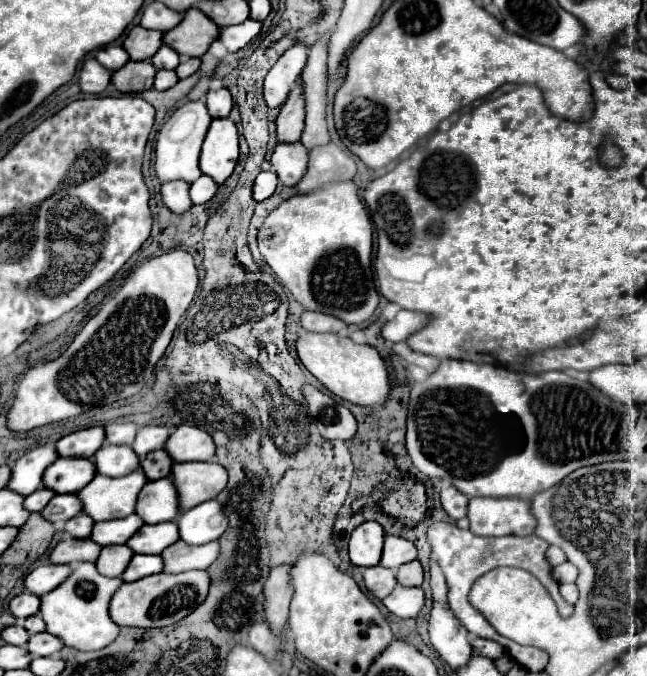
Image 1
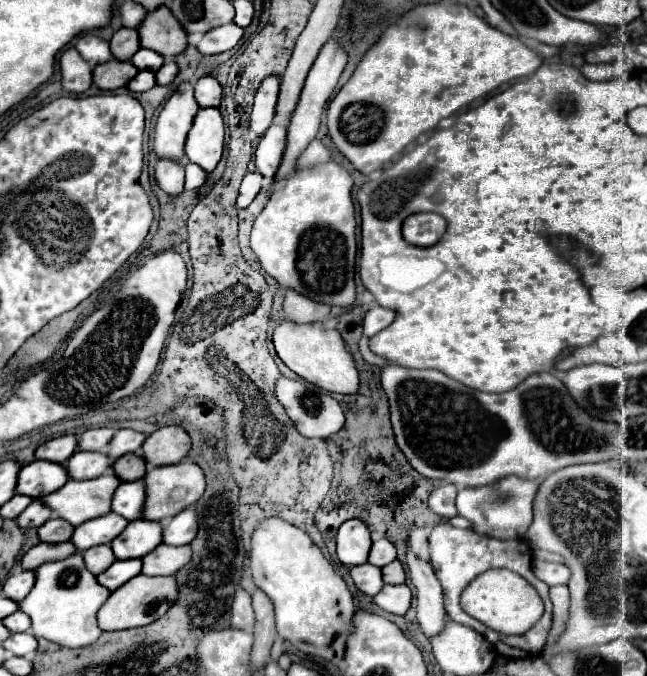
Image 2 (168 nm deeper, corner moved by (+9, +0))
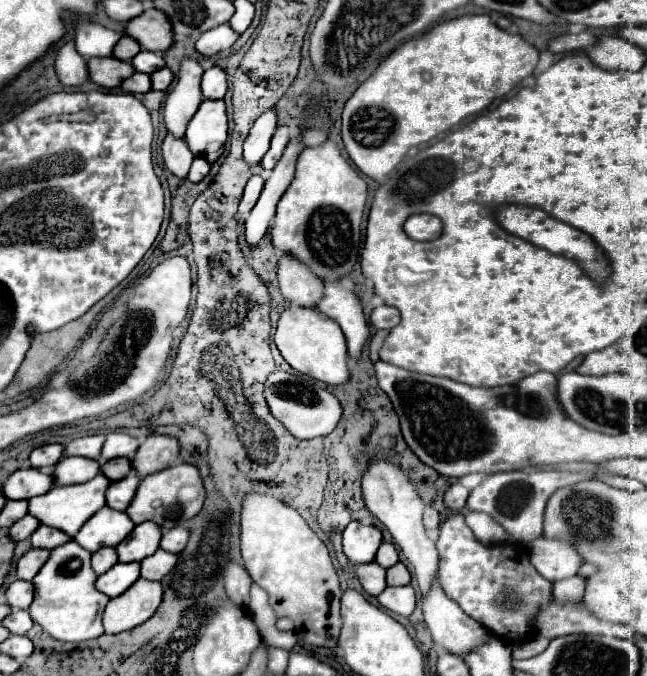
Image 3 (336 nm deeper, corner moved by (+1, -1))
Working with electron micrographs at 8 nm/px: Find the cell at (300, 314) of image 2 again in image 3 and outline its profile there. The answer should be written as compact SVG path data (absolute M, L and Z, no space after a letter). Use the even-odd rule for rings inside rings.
M282 256L278 264L278 284L282 296L300 308L318 308L320 298L324 298L324 284L316 278L306 264L292 256Z

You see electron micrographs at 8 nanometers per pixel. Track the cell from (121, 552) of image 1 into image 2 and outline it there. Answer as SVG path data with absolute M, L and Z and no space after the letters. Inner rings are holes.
M98 545L98 547L84 551L84 563L86 563L88 571L94 575L100 575L102 571L106 571L114 563L114 559L116 557L114 557L110 545Z

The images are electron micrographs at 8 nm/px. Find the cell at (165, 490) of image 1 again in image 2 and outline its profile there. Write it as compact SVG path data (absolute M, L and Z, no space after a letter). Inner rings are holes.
M140 479L122 481L112 495L112 511L134 521L140 519L140 507L144 507L144 483Z

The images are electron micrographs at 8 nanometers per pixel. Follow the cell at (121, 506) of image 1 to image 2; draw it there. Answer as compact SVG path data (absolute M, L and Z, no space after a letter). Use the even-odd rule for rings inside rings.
M108 469L96 479L88 481L70 479L58 491L40 497L40 501L60 519L76 527L88 519L96 519L100 515L110 513L112 491L116 491L118 485L120 479L116 479L114 471Z

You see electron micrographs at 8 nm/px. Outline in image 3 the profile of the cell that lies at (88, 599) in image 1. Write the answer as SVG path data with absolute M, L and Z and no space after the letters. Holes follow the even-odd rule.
M70 540L52 550L48 562L40 568L34 582L34 602L30 604L30 616L52 638L60 642L84 642L104 634L102 612L108 604L108 596L96 590L96 572L90 566L90 552Z

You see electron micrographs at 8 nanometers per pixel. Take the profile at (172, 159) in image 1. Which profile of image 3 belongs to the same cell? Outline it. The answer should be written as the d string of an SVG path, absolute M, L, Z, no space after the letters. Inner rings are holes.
M182 60L178 82L168 90L164 102L164 124L168 134L184 138L188 120L196 114L196 108L202 104L202 80L204 68L196 60Z

